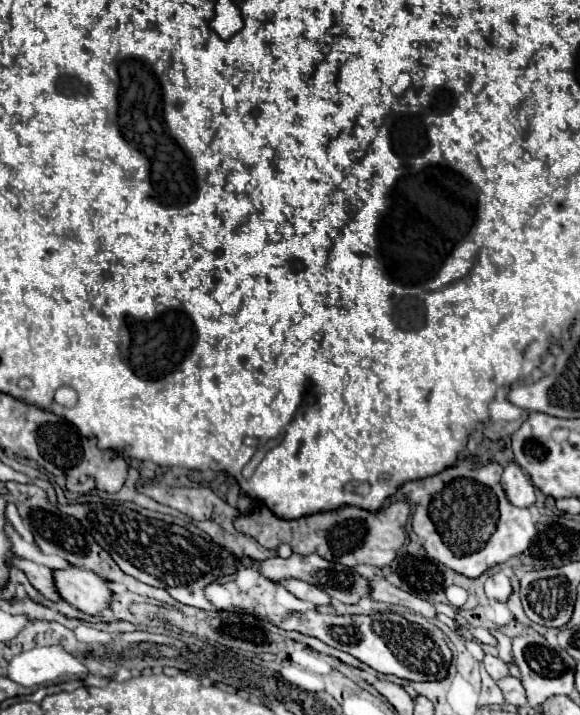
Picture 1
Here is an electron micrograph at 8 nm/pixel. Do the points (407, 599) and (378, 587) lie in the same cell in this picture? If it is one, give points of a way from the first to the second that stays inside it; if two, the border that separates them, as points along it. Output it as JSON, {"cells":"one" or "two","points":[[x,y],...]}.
{"cells":"one","points":[[393,592]]}

